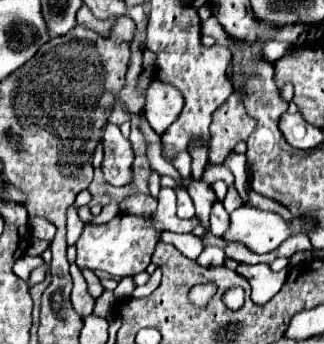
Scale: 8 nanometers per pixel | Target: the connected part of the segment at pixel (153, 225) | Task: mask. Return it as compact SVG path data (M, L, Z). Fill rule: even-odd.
M161 189L157 197L159 205L149 217L139 217L139 215L117 215L105 225L87 225L81 239L77 241L77 267L91 269L91 271L105 271L111 277L133 277L141 271L147 269L151 263L151 255L155 251L155 245L161 239L163 231L173 231L173 233L191 233L195 225L199 225L197 217L195 219L179 219L177 209L175 209L175 191L173 189Z

